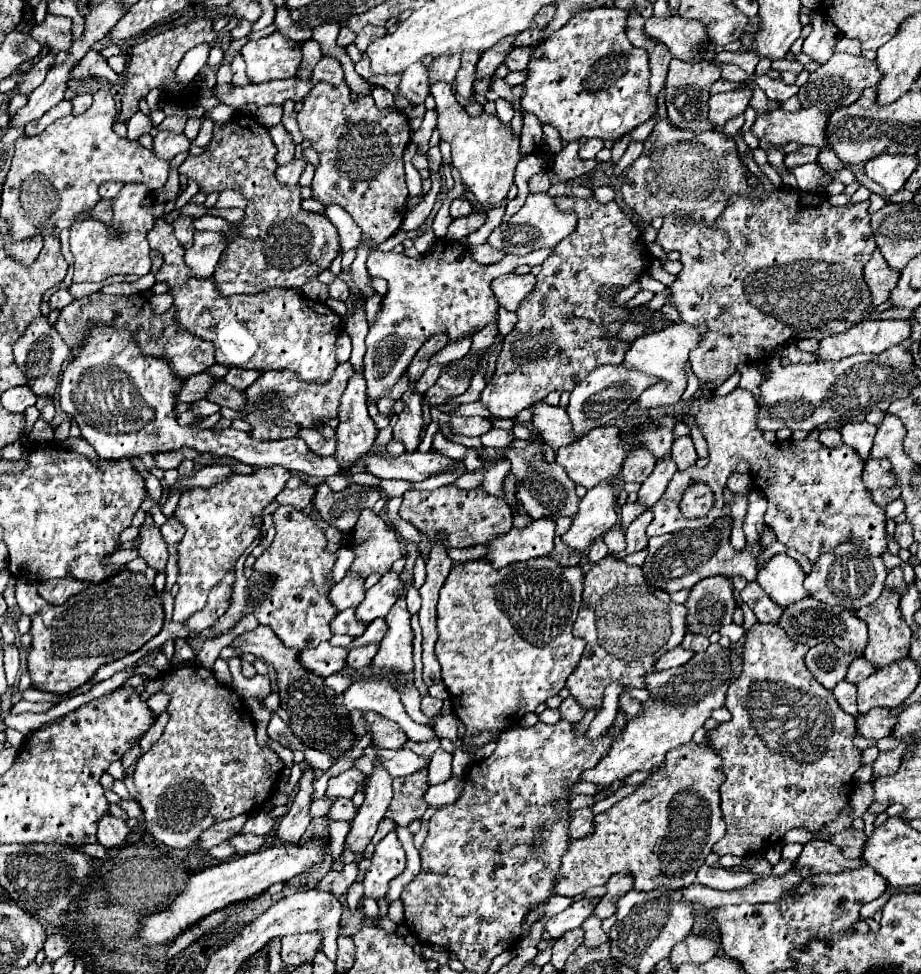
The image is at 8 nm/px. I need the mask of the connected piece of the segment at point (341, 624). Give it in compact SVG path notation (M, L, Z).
M354 607L352 609L346 609L346 611L340 611L336 615L336 619L330 623L330 629L332 633L346 633L350 637L360 637L364 631L366 631L366 623L360 623L354 615Z

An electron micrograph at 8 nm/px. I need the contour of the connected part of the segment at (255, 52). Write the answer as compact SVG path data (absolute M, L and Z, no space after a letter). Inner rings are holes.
M280 31L260 41L248 41L242 47L242 55L246 61L246 75L254 85L296 77L302 61L300 43L288 39Z

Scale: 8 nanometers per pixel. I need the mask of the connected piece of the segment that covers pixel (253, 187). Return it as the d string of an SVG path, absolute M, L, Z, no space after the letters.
M236 115L226 127L214 127L214 137L208 143L208 151L188 159L178 167L182 175L188 175L200 185L202 193L222 193L224 189L236 189L248 199L246 217L240 223L242 231L240 235L228 235L230 243L228 249L222 253L220 263L216 265L214 279L220 295L254 295L260 291L268 291L272 287L284 287L284 289L300 289L310 279L316 279L322 271L330 269L332 261L340 253L340 237L332 221L318 213L308 213L302 209L302 195L300 185L296 187L284 187L282 183L276 183L276 167L274 161L276 145L272 143L272 137L266 127L258 125L258 121L252 115Z

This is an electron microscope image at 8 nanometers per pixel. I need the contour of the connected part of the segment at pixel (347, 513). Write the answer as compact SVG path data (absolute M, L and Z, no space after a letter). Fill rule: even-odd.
M324 483L316 489L312 505L326 525L336 525L342 533L348 533L356 525L358 513L364 509L372 509L378 499L380 495L366 485L354 483L336 493Z

